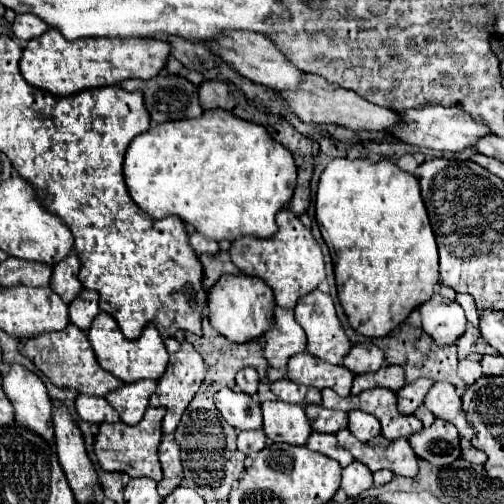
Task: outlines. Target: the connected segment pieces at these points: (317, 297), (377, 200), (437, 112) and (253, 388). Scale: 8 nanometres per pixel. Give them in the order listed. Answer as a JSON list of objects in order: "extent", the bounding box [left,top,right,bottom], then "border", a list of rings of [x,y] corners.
[{"extent":[295,288,351,364],"border":[[[319,288],[309,292],[307,296],[299,298],[297,306],[295,306],[295,320],[297,324],[305,330],[307,334],[307,352],[329,362],[329,364],[341,364],[343,358],[347,356],[347,352],[351,350],[351,342],[337,318],[337,312],[335,312],[335,304],[329,296],[329,292],[321,292]]]},{"extent":[315,158,439,336],"border":[[[335,158],[331,160],[317,186],[315,218],[327,246],[335,252],[335,280],[339,302],[349,324],[363,336],[387,336],[409,312],[421,306],[439,282],[437,242],[429,224],[429,216],[421,198],[419,182],[413,174],[401,172],[391,160],[371,162],[367,158]]]},{"extent":[395,106,491,152],"border":[[[423,106],[423,108],[415,108],[415,110],[405,110],[401,114],[407,114],[407,130],[399,130],[399,134],[395,134],[395,136],[407,144],[433,148],[439,152],[445,152],[445,150],[463,152],[465,148],[475,146],[483,136],[491,134],[491,130],[485,124],[475,122],[467,112],[463,112],[461,106],[453,106],[453,108]]]},{"extent":[237,368,259,394],"border":[[[243,368],[237,372],[237,388],[241,392],[247,392],[247,394],[255,394],[257,392],[257,384],[259,384],[259,378],[257,378],[257,370],[255,368]]]}]

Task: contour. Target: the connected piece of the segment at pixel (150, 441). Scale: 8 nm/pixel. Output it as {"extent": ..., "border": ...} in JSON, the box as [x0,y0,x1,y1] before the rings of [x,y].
{"extent":[95,406,165,482],"border":[[[149,406],[143,420],[135,426],[127,426],[123,422],[117,424],[101,424],[99,434],[95,436],[95,456],[105,472],[127,472],[131,478],[135,476],[149,476],[155,482],[163,478],[161,464],[157,458],[157,450],[163,438],[161,420],[165,416],[163,408]]]}

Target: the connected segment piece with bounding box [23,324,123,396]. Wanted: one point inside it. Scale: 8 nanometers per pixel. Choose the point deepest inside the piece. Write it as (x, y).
(66, 358)

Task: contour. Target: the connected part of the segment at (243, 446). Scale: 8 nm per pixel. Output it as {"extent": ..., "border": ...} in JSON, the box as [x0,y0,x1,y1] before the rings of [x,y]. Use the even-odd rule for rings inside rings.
{"extent":[237,430,267,456],"border":[[[245,430],[239,432],[237,436],[237,448],[247,456],[263,450],[265,444],[267,444],[267,436],[263,434],[263,430]]]}

